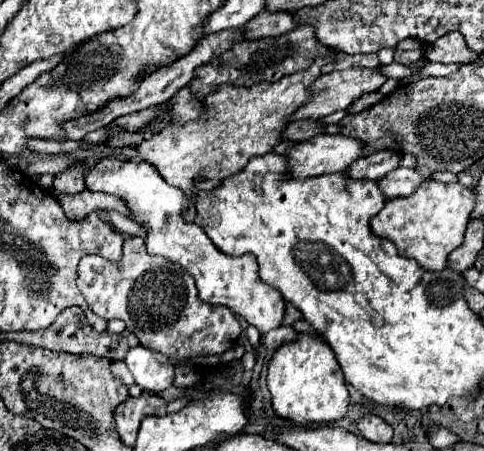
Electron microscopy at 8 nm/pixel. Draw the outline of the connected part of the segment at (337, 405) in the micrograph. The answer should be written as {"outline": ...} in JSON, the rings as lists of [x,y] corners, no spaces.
{"outline":[[[297,333],[293,341],[283,343],[269,361],[267,387],[273,395],[273,409],[279,417],[297,425],[331,423],[347,413],[349,391],[339,361],[323,335]]]}

